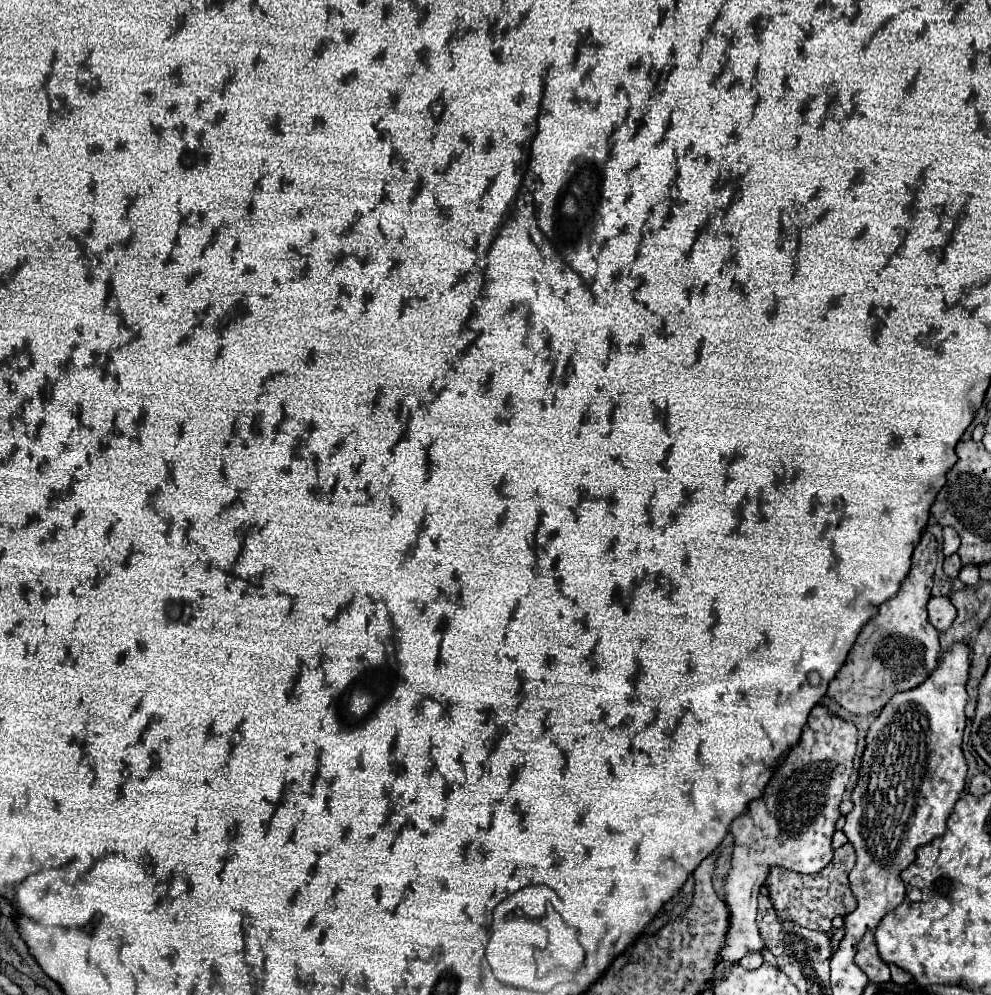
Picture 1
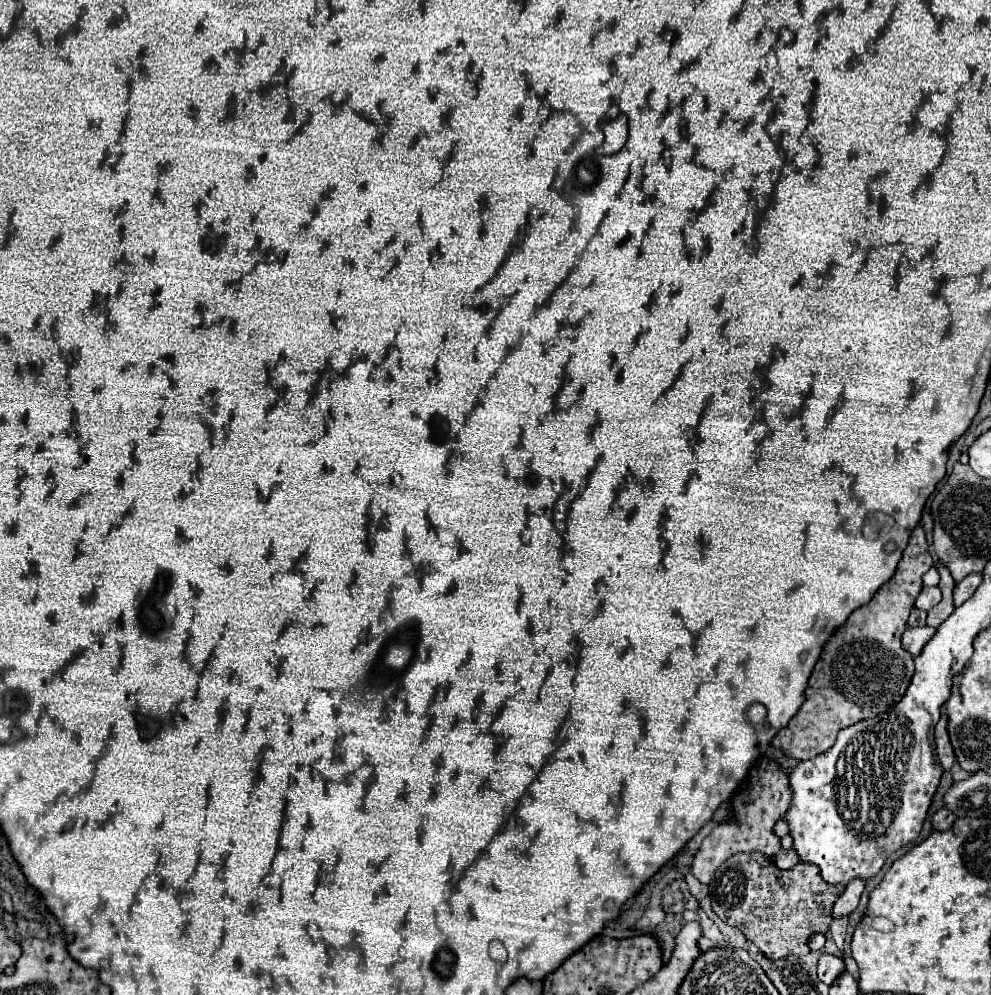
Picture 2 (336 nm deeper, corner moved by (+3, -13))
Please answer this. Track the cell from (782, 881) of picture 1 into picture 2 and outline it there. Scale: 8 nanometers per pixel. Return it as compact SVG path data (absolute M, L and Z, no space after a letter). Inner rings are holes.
M753 851L753 853L735 853L725 863L721 863L721 867L717 869L717 873L709 883L709 897L713 911L721 921L737 927L751 943L755 943L757 949L761 949L765 957L777 961L787 955L805 955L811 951L807 947L807 939L815 933L825 933L829 929L833 921L831 915L833 903L843 889L845 885L829 885L821 881L821 875L817 873L815 865L797 863L795 867L781 871L763 853Z

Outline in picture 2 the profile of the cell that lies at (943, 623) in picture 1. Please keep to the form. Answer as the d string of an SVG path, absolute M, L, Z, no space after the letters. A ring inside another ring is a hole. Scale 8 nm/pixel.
M915 627L915 629L907 629L903 633L903 647L913 655L917 657L921 653L921 649L925 647L925 643L933 637L935 629L933 627Z

